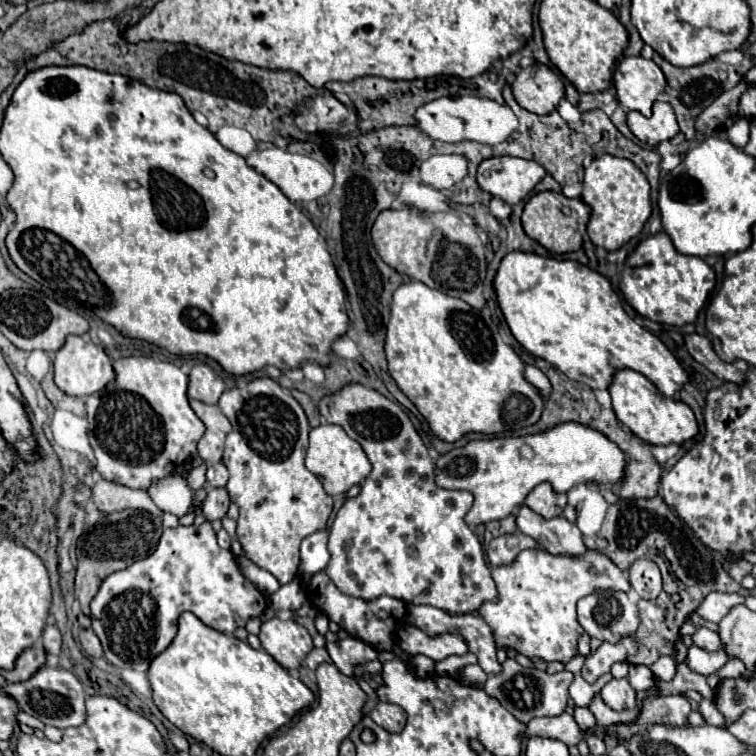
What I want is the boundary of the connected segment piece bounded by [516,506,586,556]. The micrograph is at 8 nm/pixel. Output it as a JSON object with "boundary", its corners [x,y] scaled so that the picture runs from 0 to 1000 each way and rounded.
{"boundary":[[[690,669],[683,690],[685,690],[688,704],[706,712],[728,733],[767,735],[775,730],[767,701],[762,698],[762,693],[751,690],[743,683],[720,688],[717,683],[706,680],[698,669]]]}

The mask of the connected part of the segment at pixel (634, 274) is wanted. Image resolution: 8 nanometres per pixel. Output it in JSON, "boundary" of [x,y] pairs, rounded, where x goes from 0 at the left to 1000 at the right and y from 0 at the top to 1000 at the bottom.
{"boundary":[[[870,307],[844,323],[844,328],[831,339],[820,370],[825,394],[844,415],[886,431],[918,426],[942,381],[944,357],[923,339],[899,336],[881,307]]]}

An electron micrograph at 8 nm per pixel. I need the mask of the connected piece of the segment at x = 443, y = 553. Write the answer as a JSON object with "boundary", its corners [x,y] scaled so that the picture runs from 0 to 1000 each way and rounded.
{"boundary":[[[460,508],[450,519],[429,524],[421,542],[434,561],[452,563],[455,571],[481,593],[492,611],[492,624],[476,640],[474,656],[455,664],[437,696],[434,728],[439,738],[431,751],[437,767],[455,786],[479,794],[519,788],[540,799],[574,802],[593,812],[630,810],[643,794],[656,794],[656,772],[648,762],[648,749],[640,741],[638,722],[614,690],[614,683],[624,669],[624,653],[616,648],[590,648],[577,643],[574,608],[566,603],[563,587],[529,534],[479,508]]]}

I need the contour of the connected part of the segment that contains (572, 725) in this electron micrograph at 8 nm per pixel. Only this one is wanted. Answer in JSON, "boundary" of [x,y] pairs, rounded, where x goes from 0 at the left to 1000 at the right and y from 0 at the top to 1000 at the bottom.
{"boundary":[[[746,942],[743,947],[730,947],[730,950],[704,950],[696,958],[696,966],[690,968],[690,976],[698,979],[704,974],[741,979],[751,987],[765,984],[767,979],[775,976],[775,971],[765,963],[759,947],[751,944],[751,942]]]}

